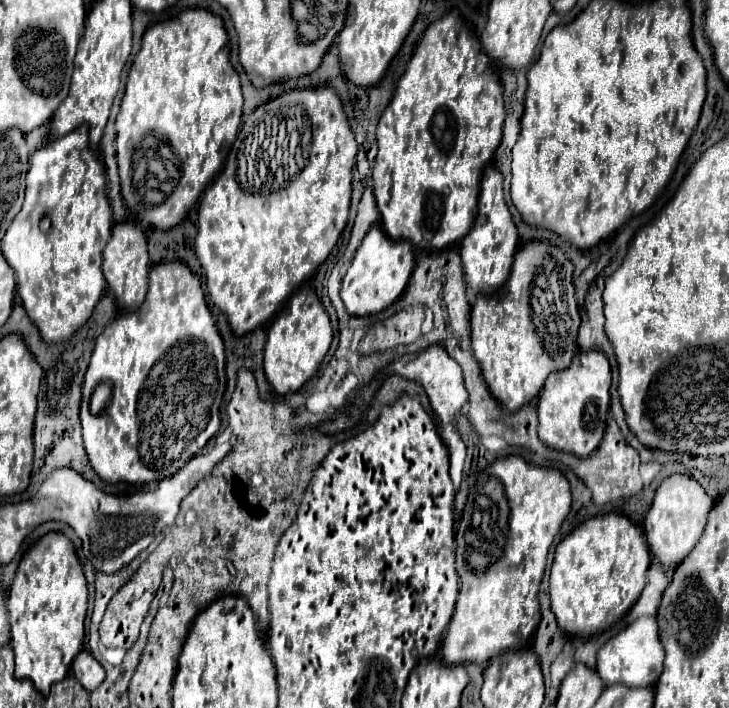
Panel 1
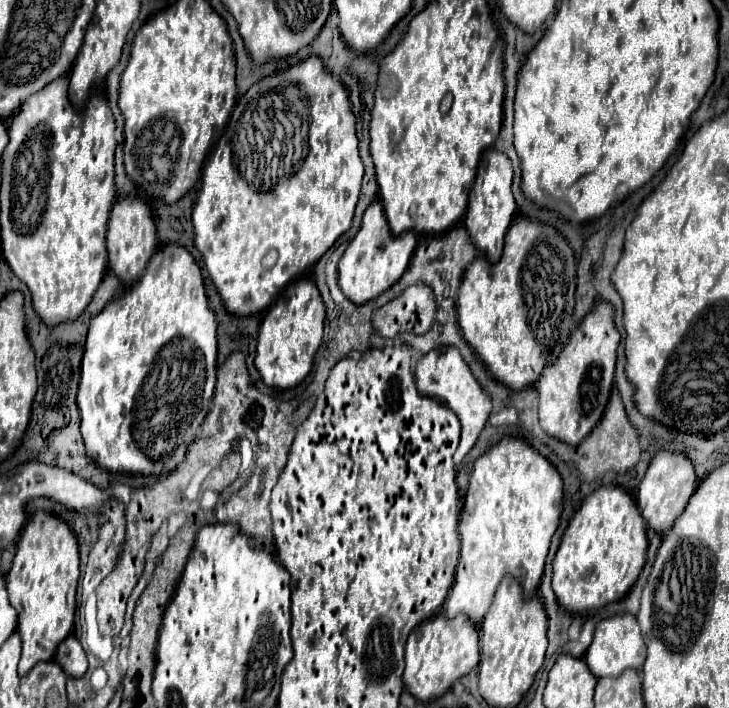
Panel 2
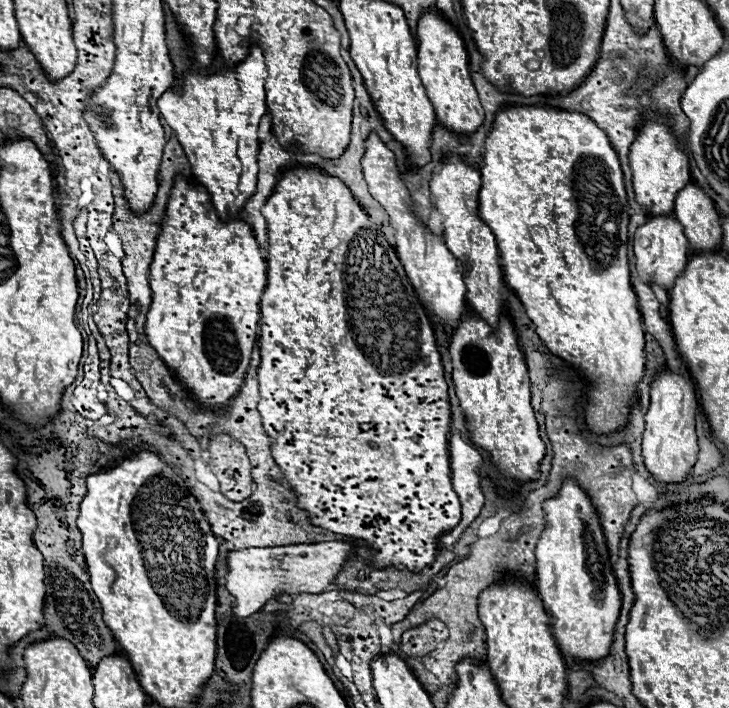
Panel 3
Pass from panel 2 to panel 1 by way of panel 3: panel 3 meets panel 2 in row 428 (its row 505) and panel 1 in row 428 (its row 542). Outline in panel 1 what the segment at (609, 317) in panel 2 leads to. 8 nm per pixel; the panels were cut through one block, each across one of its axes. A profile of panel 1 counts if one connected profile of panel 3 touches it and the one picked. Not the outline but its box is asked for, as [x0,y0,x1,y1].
[538,350,612,458]

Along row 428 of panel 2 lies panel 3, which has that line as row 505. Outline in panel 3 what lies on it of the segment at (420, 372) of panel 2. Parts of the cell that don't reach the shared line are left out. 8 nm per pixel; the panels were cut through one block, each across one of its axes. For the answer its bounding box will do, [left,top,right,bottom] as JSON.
[440,434,484,548]

